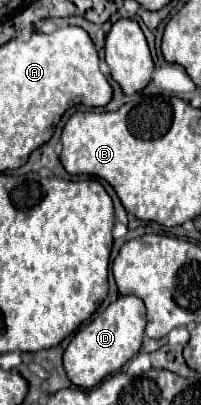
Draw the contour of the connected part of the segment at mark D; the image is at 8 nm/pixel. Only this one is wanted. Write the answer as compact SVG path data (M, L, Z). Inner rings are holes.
M120 295L114 303L108 305L104 313L96 315L68 343L64 351L64 369L68 379L76 387L90 389L98 385L104 377L116 373L132 355L140 351L144 339L144 327L146 327L144 303L134 295L126 295L126 297Z

